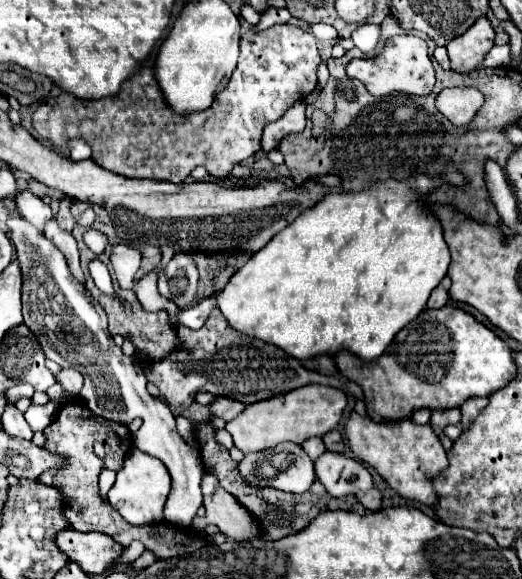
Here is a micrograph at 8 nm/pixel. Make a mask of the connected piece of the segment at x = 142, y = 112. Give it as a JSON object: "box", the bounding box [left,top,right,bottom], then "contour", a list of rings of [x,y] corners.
{"box":[33,23,321,184],"contour":[[[288,23],[276,24],[261,32],[249,30],[241,38],[239,64],[231,80],[227,82],[225,90],[217,94],[207,110],[185,116],[177,114],[165,102],[153,68],[141,68],[131,80],[123,82],[119,96],[101,98],[97,100],[97,104],[93,100],[77,100],[71,94],[45,98],[33,112],[33,128],[41,140],[51,142],[51,146],[63,154],[69,150],[71,140],[85,140],[93,146],[93,162],[109,172],[127,178],[155,178],[171,180],[177,184],[183,182],[195,166],[205,166],[211,176],[225,178],[235,164],[261,150],[261,132],[269,122],[281,118],[297,100],[305,100],[315,90],[319,64],[321,58],[316,38],[308,31]]]}

